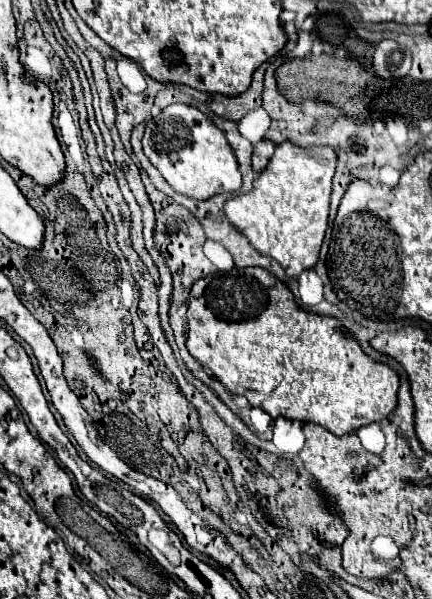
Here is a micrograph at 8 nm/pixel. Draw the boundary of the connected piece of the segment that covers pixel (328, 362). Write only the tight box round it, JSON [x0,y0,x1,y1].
[187,267,399,435]

